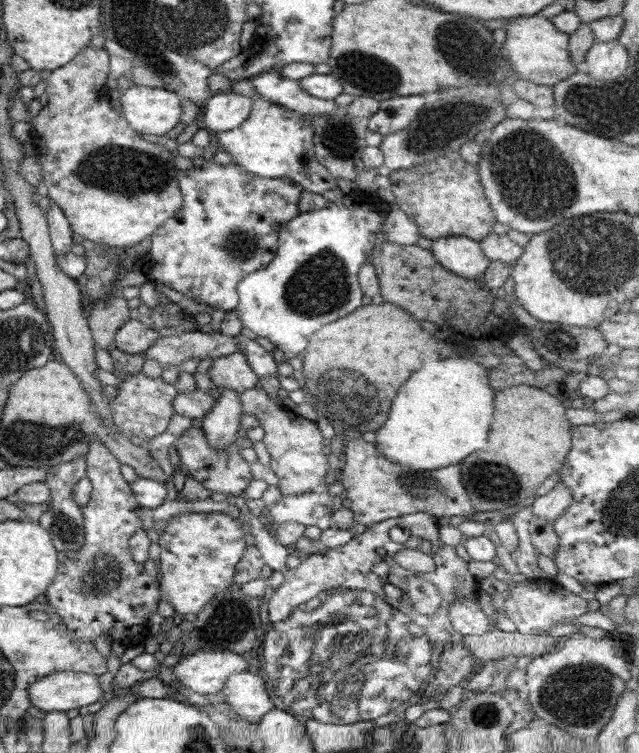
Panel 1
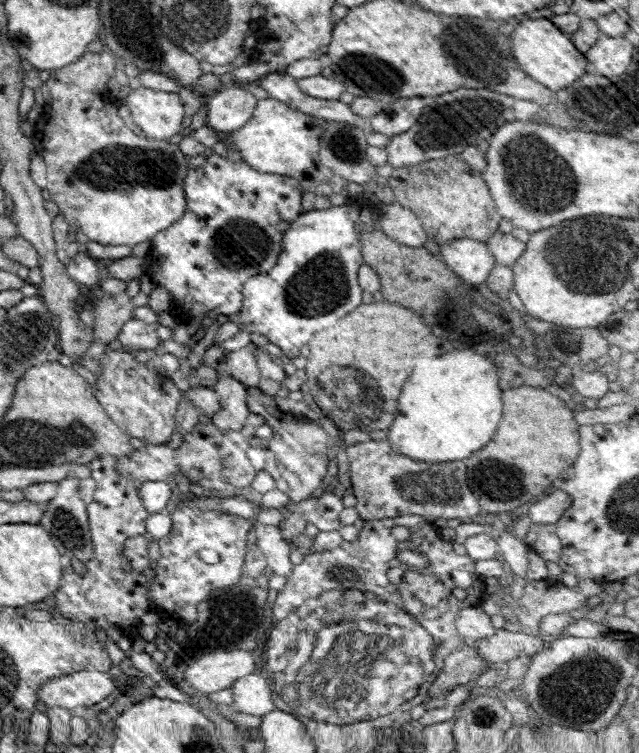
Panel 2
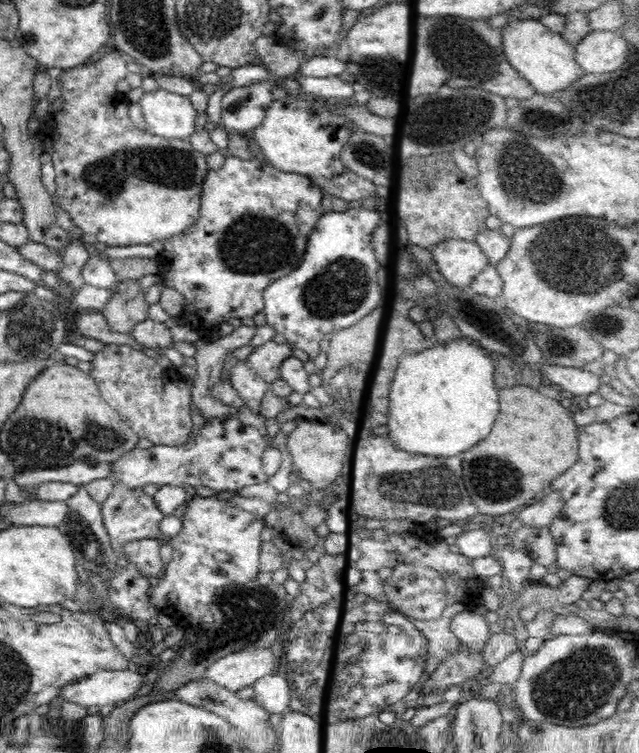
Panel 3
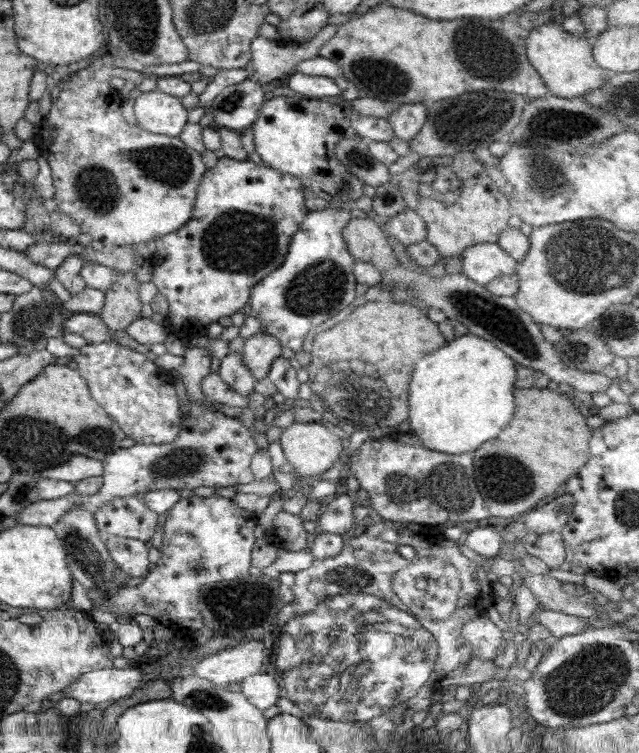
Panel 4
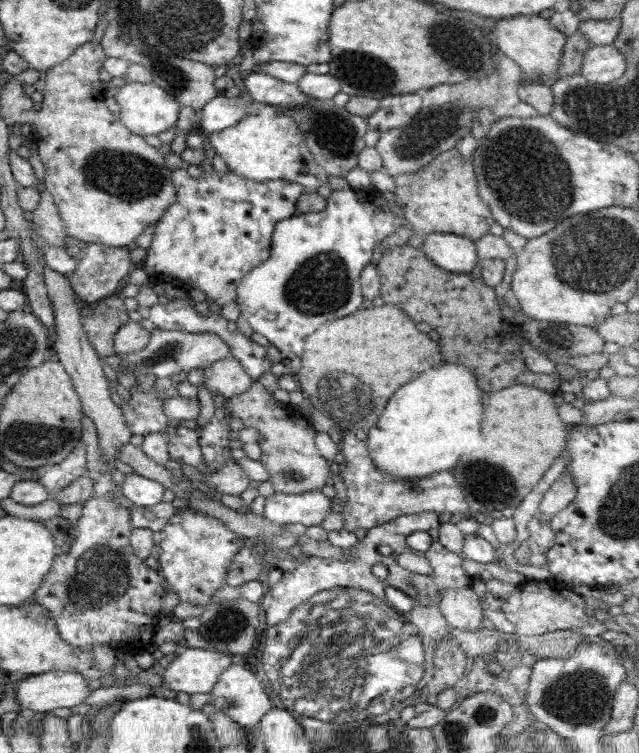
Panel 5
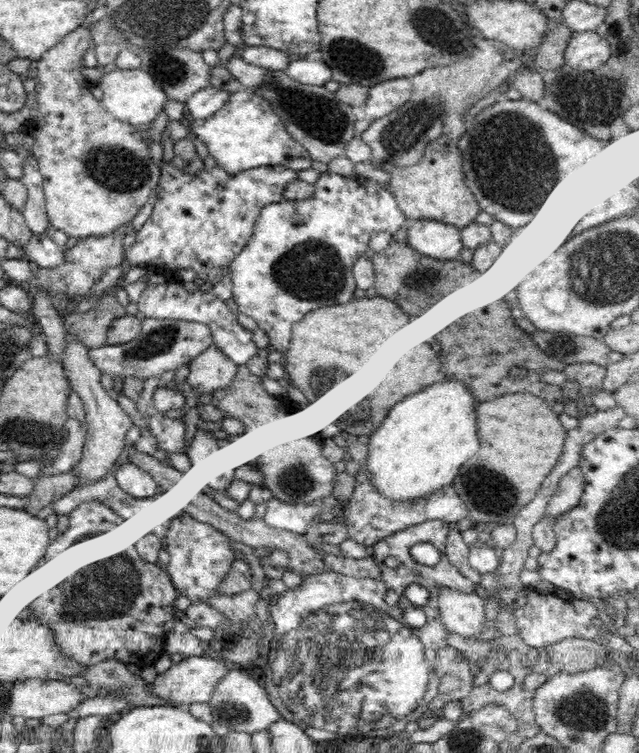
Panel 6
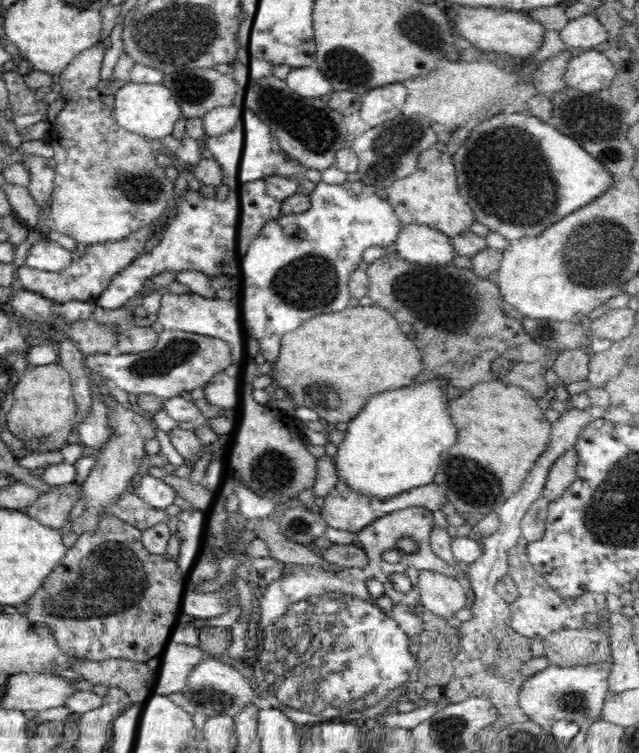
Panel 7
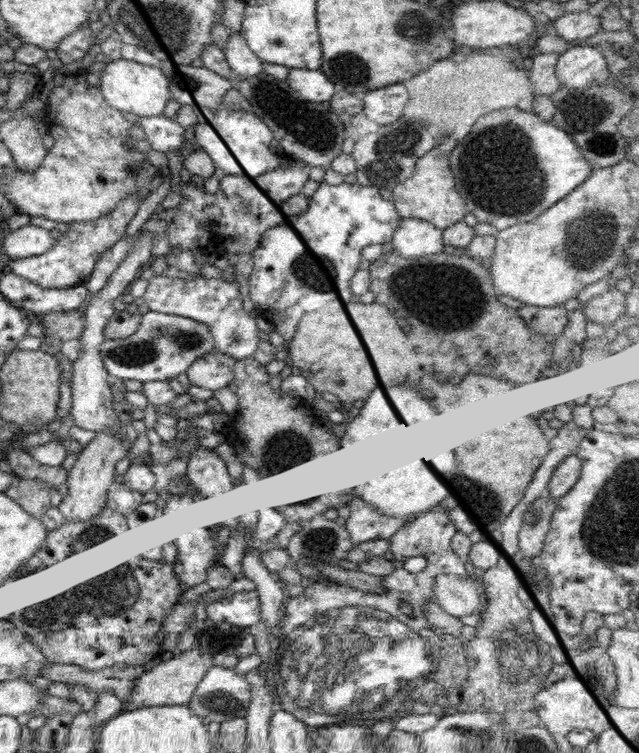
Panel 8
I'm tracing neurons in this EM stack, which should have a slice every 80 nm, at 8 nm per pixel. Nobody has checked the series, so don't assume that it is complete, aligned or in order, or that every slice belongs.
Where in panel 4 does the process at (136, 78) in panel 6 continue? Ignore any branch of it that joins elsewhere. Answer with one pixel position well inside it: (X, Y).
(156, 112)

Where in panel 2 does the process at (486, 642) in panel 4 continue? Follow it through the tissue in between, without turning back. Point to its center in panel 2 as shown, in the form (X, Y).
(471, 623)

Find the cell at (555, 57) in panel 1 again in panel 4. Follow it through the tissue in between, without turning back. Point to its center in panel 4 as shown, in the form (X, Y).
(566, 63)

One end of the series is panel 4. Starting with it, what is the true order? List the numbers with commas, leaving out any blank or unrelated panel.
4, 3, 2, 1, 5, 6, 7, 8

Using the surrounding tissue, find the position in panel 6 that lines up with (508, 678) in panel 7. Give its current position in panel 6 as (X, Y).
(520, 690)

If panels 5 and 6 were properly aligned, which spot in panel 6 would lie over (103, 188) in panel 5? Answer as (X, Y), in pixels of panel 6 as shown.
(96, 179)

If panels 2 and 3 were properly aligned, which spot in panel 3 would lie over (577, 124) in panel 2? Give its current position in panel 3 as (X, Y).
(563, 123)

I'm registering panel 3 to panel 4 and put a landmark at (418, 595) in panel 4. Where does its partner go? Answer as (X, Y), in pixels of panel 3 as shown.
(409, 594)

